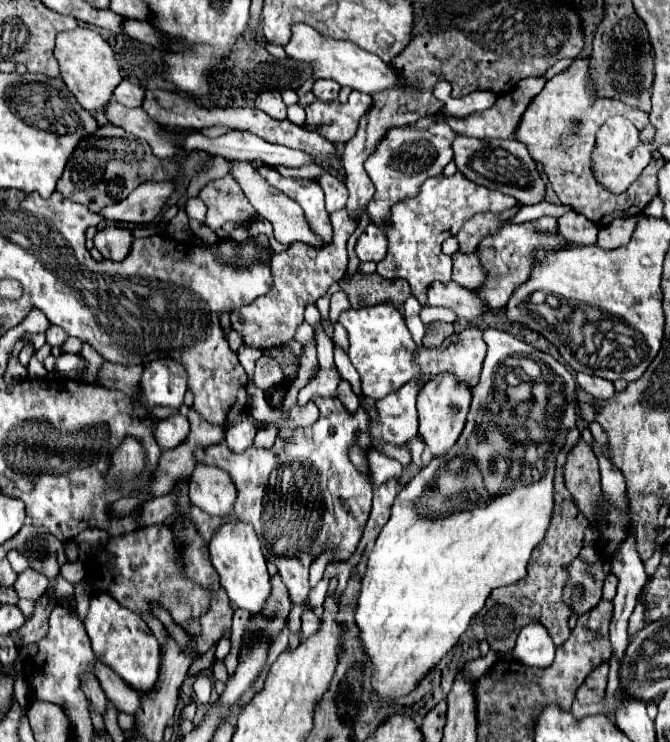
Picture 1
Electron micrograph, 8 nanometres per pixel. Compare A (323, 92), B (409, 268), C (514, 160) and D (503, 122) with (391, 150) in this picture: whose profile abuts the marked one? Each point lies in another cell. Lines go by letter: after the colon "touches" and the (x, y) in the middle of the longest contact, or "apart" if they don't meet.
A: apart
B: touches (409, 198)
C: touches (453, 147)
D: touches (448, 126)

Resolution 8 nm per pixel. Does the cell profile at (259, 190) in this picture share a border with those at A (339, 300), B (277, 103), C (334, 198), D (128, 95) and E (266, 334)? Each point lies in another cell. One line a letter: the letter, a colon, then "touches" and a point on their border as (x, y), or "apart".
A: apart
B: apart
C: apart
D: apart
E: touches (309, 244)

